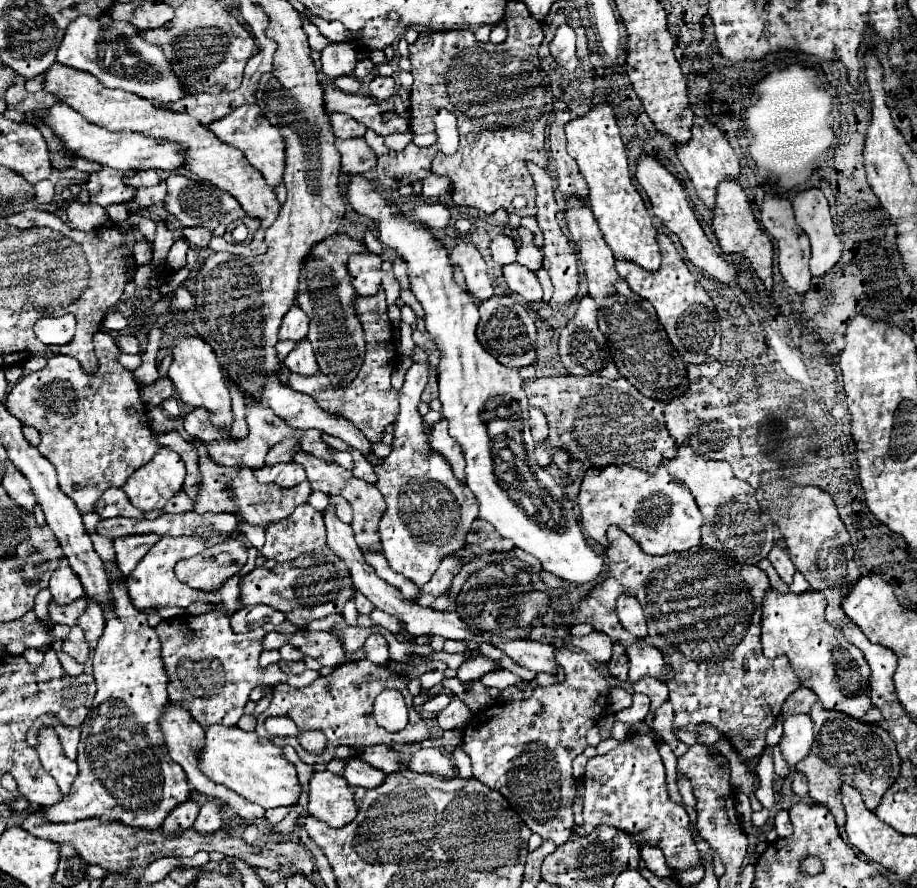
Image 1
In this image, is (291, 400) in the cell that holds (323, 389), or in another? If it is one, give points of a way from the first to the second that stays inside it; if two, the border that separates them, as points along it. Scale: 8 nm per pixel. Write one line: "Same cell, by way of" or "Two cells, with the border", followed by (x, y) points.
Two cells, with the border (284, 379), (291, 389), (312, 397), (320, 408), (325, 409), (330, 414), (339, 414), (352, 421), (355, 427), (360, 429), (372, 444)

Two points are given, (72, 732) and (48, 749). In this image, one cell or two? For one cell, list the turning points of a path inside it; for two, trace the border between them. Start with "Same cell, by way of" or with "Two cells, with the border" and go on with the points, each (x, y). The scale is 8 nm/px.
Two cells, with the border (53, 724), (54, 732), (58, 735), (58, 740), (61, 744), (62, 752), (65, 754), (65, 757), (68, 757), (71, 761), (76, 761)

